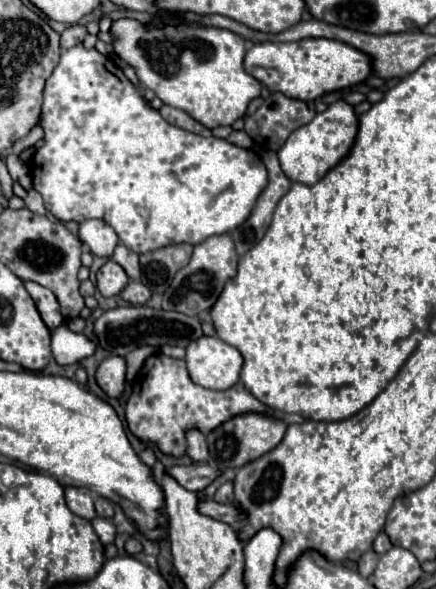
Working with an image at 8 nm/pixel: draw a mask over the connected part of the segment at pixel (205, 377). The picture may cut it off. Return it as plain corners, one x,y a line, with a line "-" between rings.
202,335
186,347
186,367
196,385
206,389
228,389
238,381
242,355
216,335

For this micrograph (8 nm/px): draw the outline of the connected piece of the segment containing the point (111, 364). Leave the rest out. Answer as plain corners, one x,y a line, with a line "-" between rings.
108,357
102,361
102,365
96,371
96,383
110,399
116,399
124,391
124,375
126,375
124,359

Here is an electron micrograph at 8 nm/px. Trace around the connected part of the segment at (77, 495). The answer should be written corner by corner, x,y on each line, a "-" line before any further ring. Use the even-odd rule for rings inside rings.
66,487
64,497
66,497
66,503
68,503
68,507
74,515
80,515
84,519
94,519
96,517
94,499
92,499
92,493
88,489

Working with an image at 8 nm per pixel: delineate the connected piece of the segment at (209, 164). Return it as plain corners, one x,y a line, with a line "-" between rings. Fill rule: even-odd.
76,45
68,51
62,53
60,57
60,63
56,65
54,73
50,75
50,79
46,81
46,89
44,89
44,105
42,105
42,117
40,117
40,125
44,127
44,145
36,151
36,155
32,157
32,177
34,177
34,189
42,195
44,203
46,203
46,209
60,221
76,221
76,223
82,223
84,219
102,219
106,221
108,225
114,227
114,231
118,233
120,241
136,251
136,253
146,253
146,251
154,251
158,247
166,247
170,243
190,243
190,245
196,245
200,241
204,241
206,237
210,235
220,235
220,233
230,233
232,229
240,227
260,191
264,191
264,183
268,183
268,173
266,173
266,167
264,163
260,161
260,157
254,153
254,151
248,151
248,149
242,149
242,147
236,147
232,143
228,143
226,139
216,139
216,137
200,137
196,133
190,133
190,131
184,131
176,125
170,125
166,119
160,117
158,111
146,107
144,103
144,97
142,97
142,91
136,89
128,79
126,75
122,73
122,69
118,65
114,65
114,61
110,57
104,57
102,53
98,53
96,49
84,49
82,45

